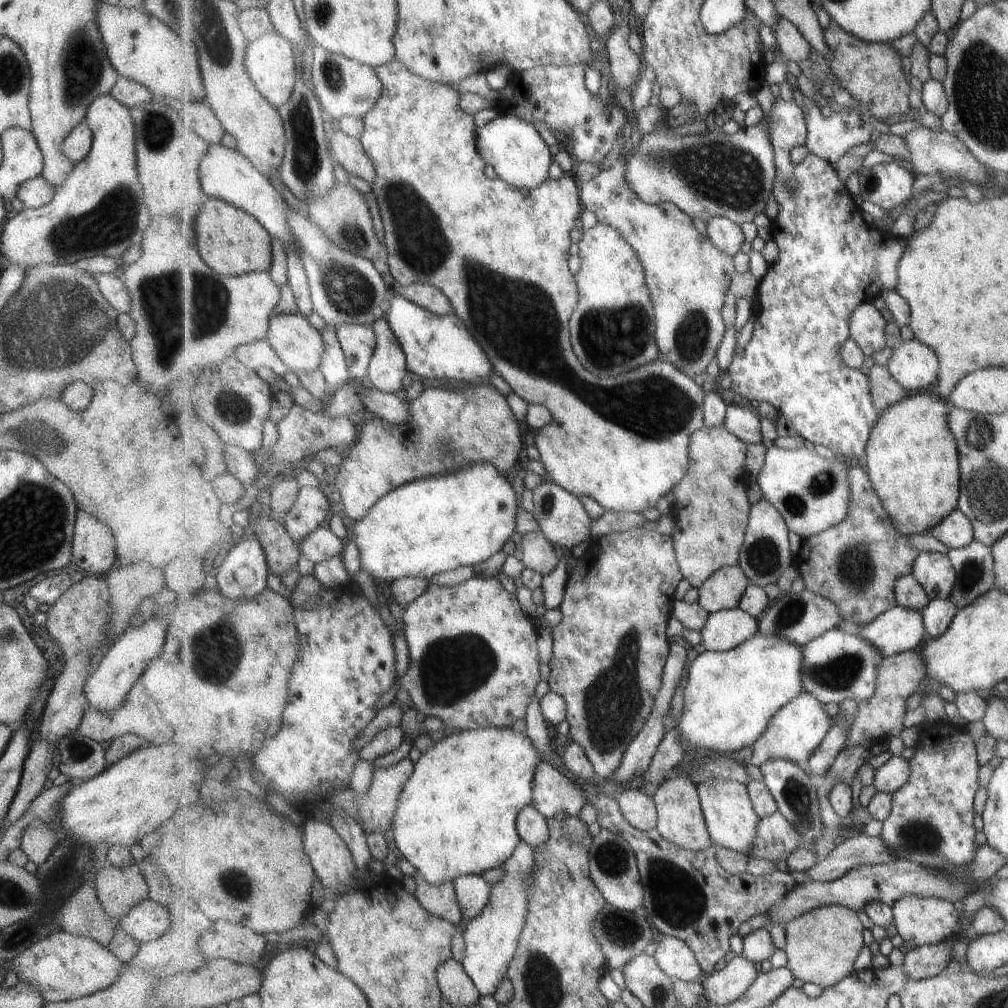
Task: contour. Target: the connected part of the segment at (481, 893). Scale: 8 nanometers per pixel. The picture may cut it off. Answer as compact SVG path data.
M465 875L454 880L459 906L463 908L464 918L472 921L490 904L494 886L487 883L481 875Z

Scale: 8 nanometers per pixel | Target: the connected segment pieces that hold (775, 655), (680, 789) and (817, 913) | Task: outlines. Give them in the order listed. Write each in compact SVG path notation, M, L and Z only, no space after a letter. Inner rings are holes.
M759 632L740 647L723 652L701 652L688 670L683 711L675 720L684 751L705 748L733 753L752 748L766 732L771 719L805 692L803 661L804 647Z
M671 776L656 790L653 798L658 808L657 827L667 840L695 852L707 850L713 844L706 825L698 785L691 778Z
M829 905L812 910L799 918L792 920L783 926L787 936L787 966L795 973L795 976L803 982L815 983L821 988L832 987L855 972L855 960L861 954L863 946L868 944L868 937L861 918L857 916L856 910L843 905Z

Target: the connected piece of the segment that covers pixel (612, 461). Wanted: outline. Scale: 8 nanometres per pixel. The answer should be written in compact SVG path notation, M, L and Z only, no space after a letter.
M397 58L385 66L375 67L374 70L380 79L383 78L383 86L387 86L387 90L383 90L383 98L378 98L374 109L364 116L365 126L363 136L360 139L367 156L374 162L376 168L377 178L373 183L372 191L380 209L385 232L386 257L394 284L409 286L413 283L425 283L442 290L443 294L449 297L455 314L463 319L465 326L490 358L495 372L523 400L529 404L546 406L549 409L554 418L553 422L537 431L535 445L540 454L540 461L549 471L553 483L557 483L579 498L589 496L607 511L642 513L649 508L657 508L658 503L663 498L669 497L671 490L674 490L689 470L692 434L706 425L704 419L706 395L701 388L701 379L691 378L663 358L640 366L631 372L623 373L617 378L605 378L593 374L577 358L572 345L570 318L576 311L579 291L576 275L573 275L573 272L569 270L569 248L571 248L571 236L569 234L573 228L577 228L580 214L583 211L583 204L581 190L579 190L577 182L573 180L574 173L564 173L560 179L549 179L543 186L528 192L511 186L510 183L501 178L497 178L497 180L487 178L487 174L485 174L487 164L481 158L477 148L475 118L463 110L460 102L461 94L455 86L427 80Z

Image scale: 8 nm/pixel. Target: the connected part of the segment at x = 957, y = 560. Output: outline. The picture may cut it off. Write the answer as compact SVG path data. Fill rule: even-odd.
M972 540L971 544L965 548L950 549L948 555L957 573L956 585L953 587L949 599L956 604L958 610L961 610L969 606L978 596L985 594L989 589L993 588L992 556L990 549L975 540Z

